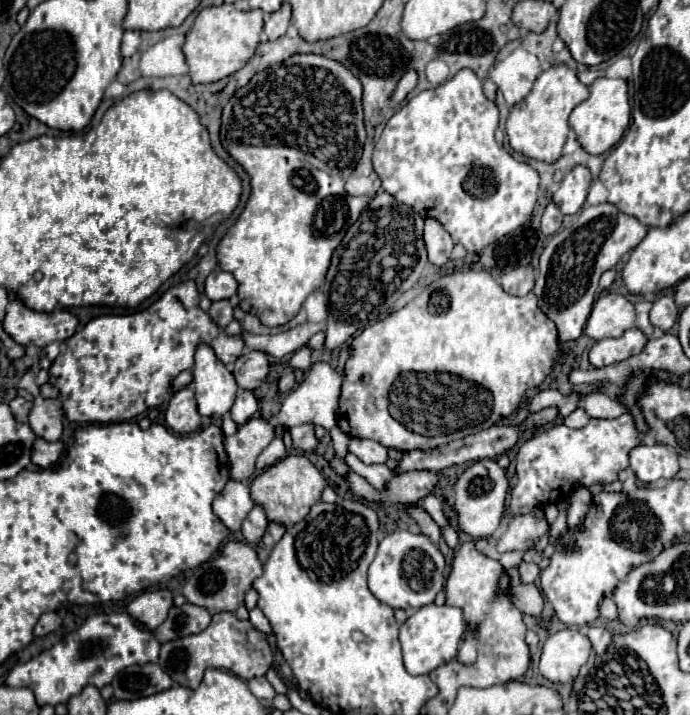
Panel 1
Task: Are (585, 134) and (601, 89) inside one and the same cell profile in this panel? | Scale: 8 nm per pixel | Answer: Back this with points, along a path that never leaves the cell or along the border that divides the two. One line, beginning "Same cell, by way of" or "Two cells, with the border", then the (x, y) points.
Same cell, by way of (590, 136), (591, 122)

